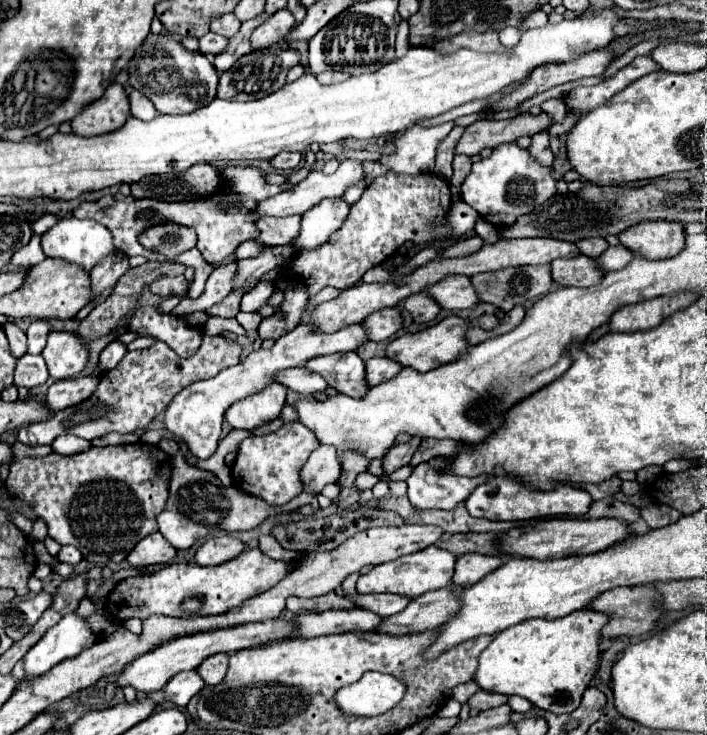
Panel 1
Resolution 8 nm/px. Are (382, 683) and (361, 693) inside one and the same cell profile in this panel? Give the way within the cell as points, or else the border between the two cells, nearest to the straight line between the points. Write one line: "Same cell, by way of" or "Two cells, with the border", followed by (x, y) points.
Same cell, by way of (374, 691)

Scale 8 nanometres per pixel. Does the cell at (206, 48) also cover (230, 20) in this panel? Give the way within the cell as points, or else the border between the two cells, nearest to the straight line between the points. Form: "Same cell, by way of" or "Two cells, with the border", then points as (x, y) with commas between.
Two cells, with the border (209, 31), (221, 34), (222, 36), (225, 36), (226, 38), (230, 39)

